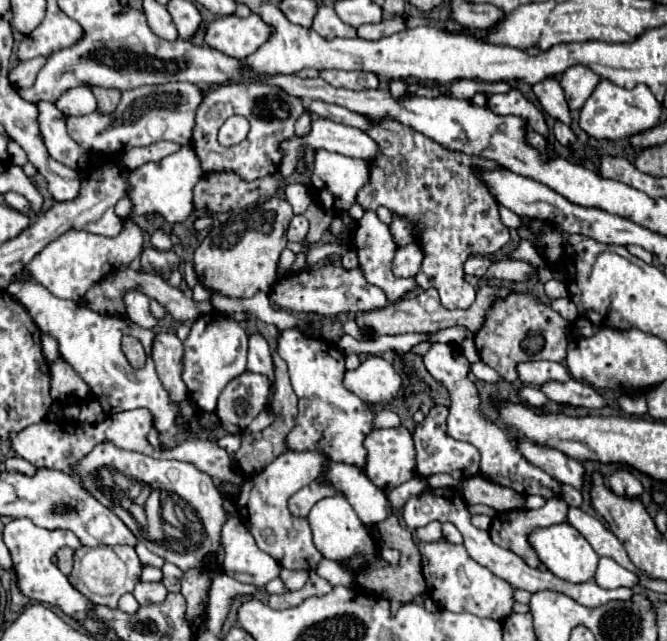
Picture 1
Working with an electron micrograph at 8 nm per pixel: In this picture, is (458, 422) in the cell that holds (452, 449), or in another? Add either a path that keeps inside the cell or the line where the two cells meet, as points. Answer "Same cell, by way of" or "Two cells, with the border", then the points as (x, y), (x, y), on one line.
Two cells, with the border (449, 408), (449, 414), (447, 417), (447, 433), (456, 440), (469, 442), (470, 444), (473, 444), (476, 448), (478, 448), (481, 456), (479, 473)

